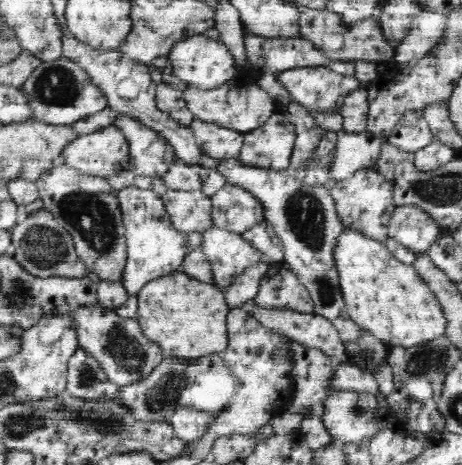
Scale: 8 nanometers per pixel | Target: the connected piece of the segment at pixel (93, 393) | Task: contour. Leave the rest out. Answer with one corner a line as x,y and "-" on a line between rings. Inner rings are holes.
83,349
69,360
66,390
78,398
95,399
107,390
108,379
99,364

